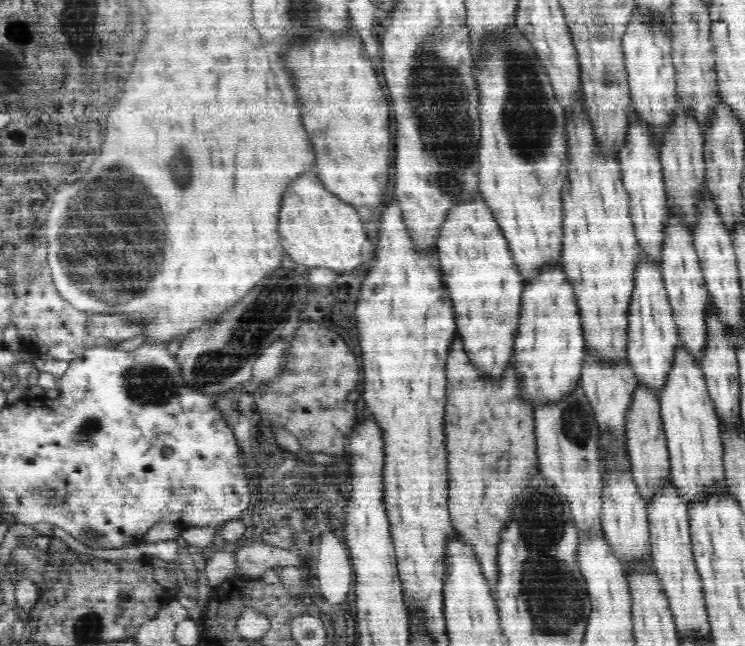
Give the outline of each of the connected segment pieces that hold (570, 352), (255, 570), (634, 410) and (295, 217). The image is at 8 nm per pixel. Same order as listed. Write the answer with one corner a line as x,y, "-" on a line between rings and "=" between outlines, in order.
558,260
558,266
554,268
548,266
523,288
513,357
518,378
522,380
522,401
528,398
526,405
531,408
540,404
556,404
562,398
571,397
579,388
585,365
586,346
580,313
577,312
573,290
565,280
561,261
=
252,536
252,542
240,548
238,556
235,556
235,577
250,581
259,580
276,566
296,566
300,561
302,562
301,558
298,558
294,550
274,548
263,540
256,542
=
640,384
634,392
632,404
628,407
625,433
627,436
627,454
631,460
631,474
637,486
637,492
644,499
646,505
650,504
660,490
670,486
671,463
667,438
661,419
661,408
656,393
642,389
=
314,172
298,176
284,192
281,204
280,244
294,262
308,268
330,268
338,274
352,272
362,264
362,246
368,237
362,229
358,212
342,202
338,195
326,192

